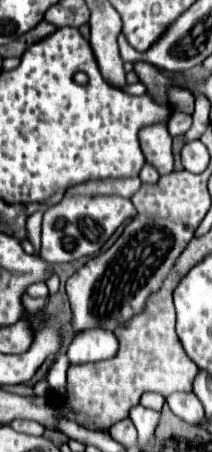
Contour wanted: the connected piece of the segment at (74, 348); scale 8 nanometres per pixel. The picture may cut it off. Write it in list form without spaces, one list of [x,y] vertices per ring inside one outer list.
[[[101,328],[89,329],[75,335],[69,345],[69,361],[75,363],[89,363],[89,361],[103,361],[111,359],[117,353],[117,339],[111,331]]]

